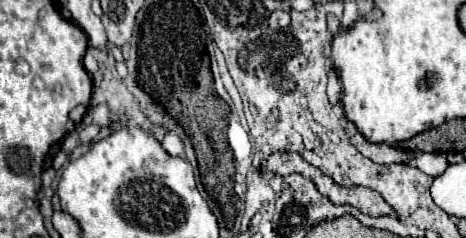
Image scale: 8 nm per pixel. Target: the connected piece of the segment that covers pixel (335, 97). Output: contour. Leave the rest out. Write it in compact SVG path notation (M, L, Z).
M334 68L328 70L328 100L332 102L332 106L342 102L342 86Z

